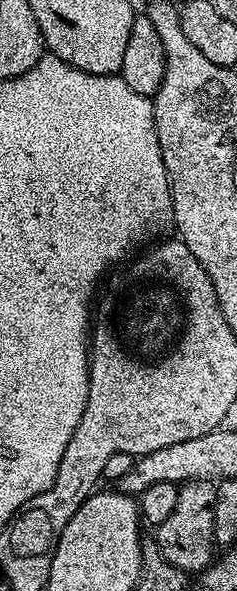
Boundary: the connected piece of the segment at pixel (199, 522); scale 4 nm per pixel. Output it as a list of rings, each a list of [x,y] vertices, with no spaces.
[[[188,481],[179,486],[176,507],[168,519],[157,526],[156,540],[164,559],[172,567],[180,567],[188,575],[197,575],[215,560],[214,508],[216,507],[216,485],[214,481]]]

